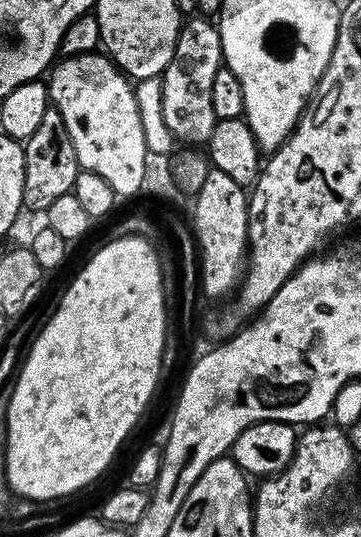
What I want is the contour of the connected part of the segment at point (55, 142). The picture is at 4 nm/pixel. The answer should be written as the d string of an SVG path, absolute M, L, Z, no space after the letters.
M51 105L40 120L36 133L24 140L24 197L22 206L28 212L44 213L52 201L71 194L76 185L79 173L76 149L72 146L72 137L68 137L68 125L64 125L64 117L57 107Z

